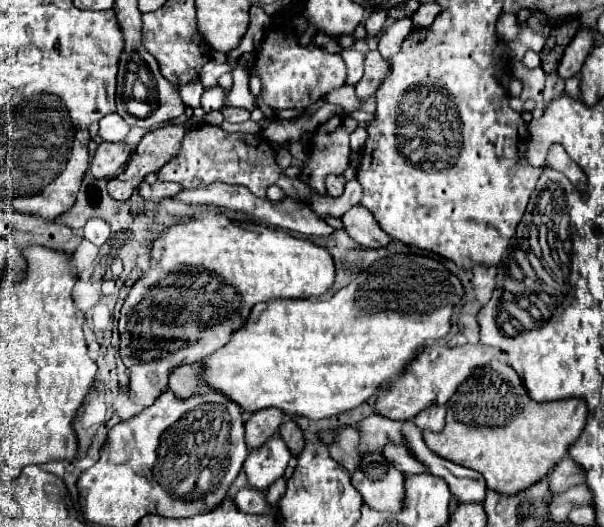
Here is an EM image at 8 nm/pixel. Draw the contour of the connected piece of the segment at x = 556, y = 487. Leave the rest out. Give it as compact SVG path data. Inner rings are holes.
M564 458L556 464L552 474L548 474L550 490L552 494L562 494L572 486L578 486L586 480L586 472L580 464L576 464L572 458Z

